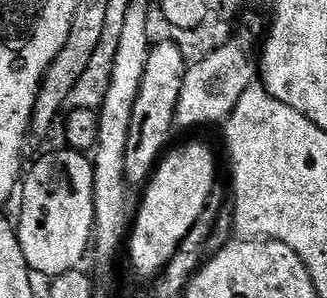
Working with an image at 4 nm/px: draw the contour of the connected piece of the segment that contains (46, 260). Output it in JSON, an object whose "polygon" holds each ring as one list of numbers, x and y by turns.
{"polygon":[[73,149,54,151,46,155,34,168,27,170,20,187,22,216,16,219,18,240,31,272,47,277,63,275,81,268,86,250,94,238,94,164,83,152]]}

